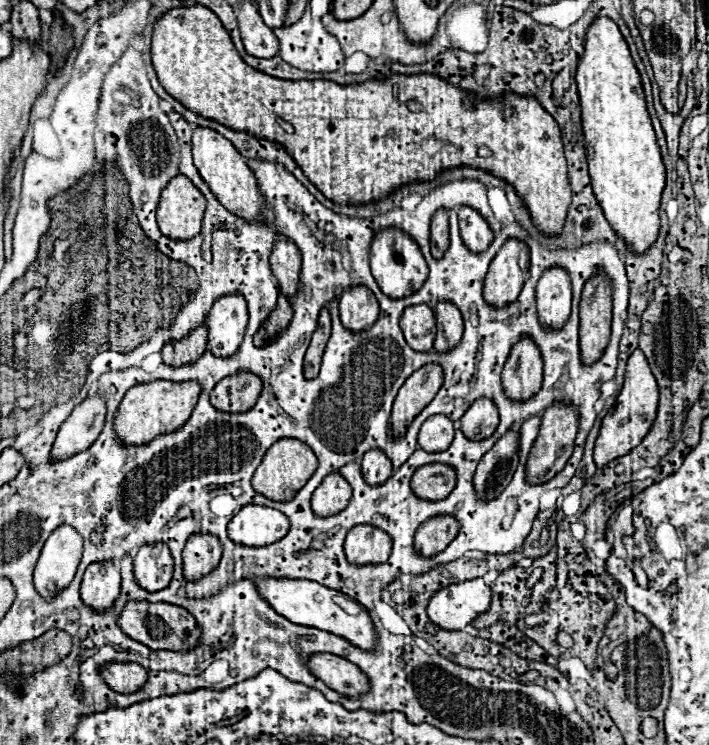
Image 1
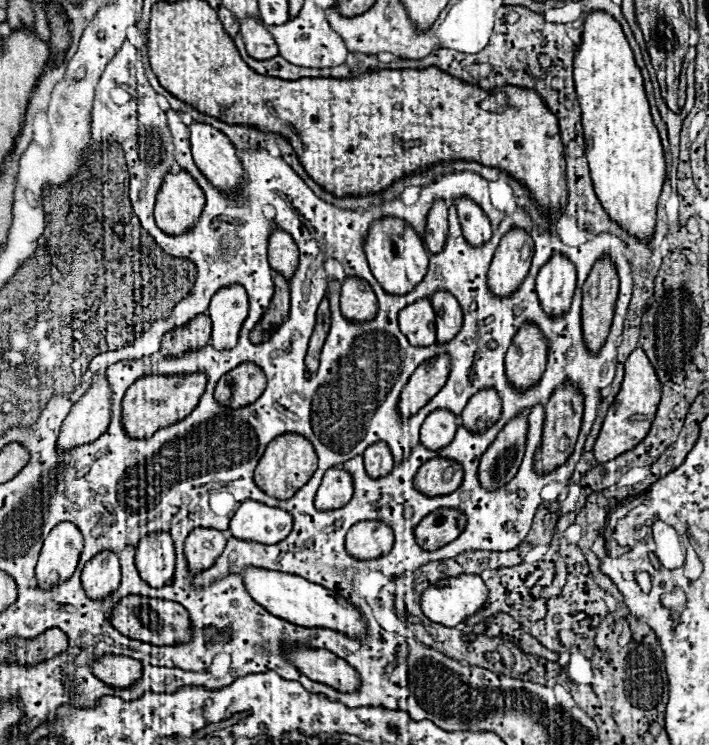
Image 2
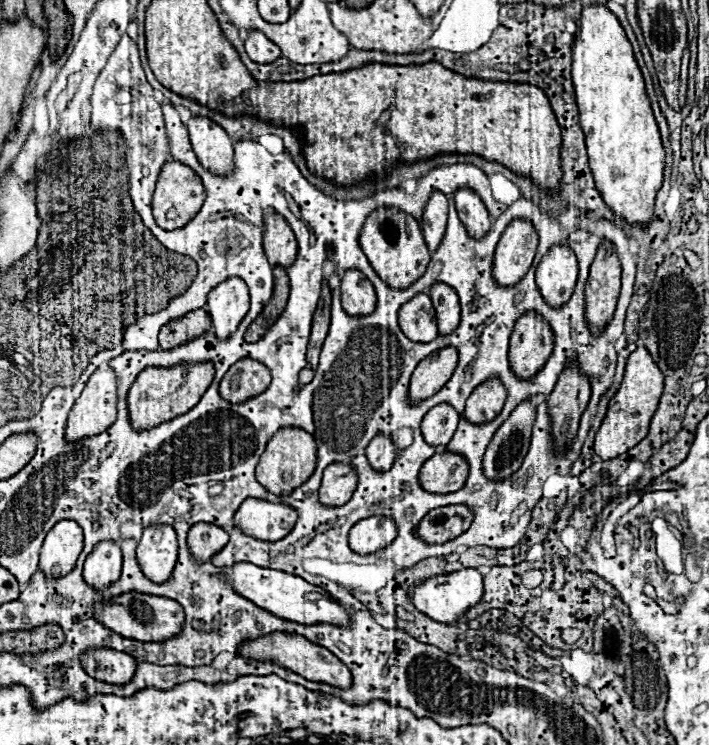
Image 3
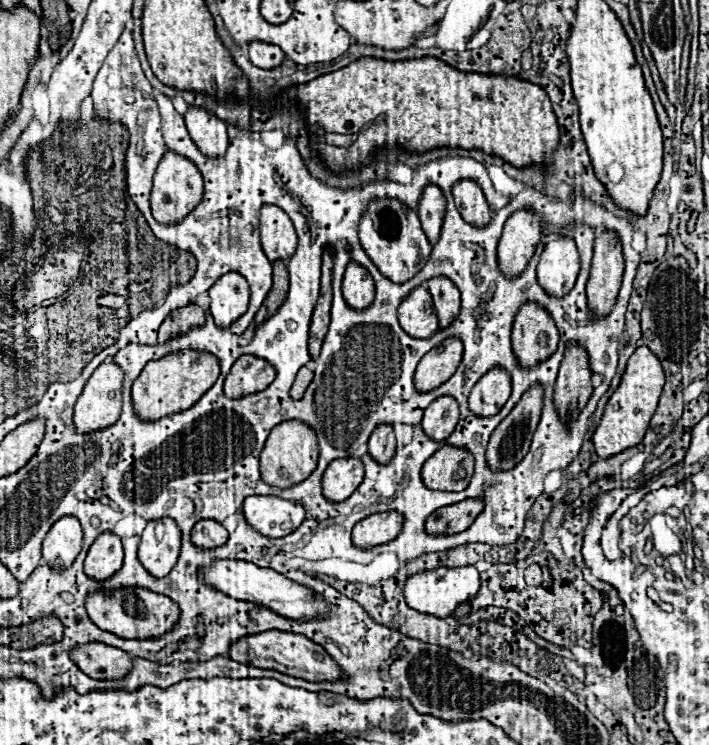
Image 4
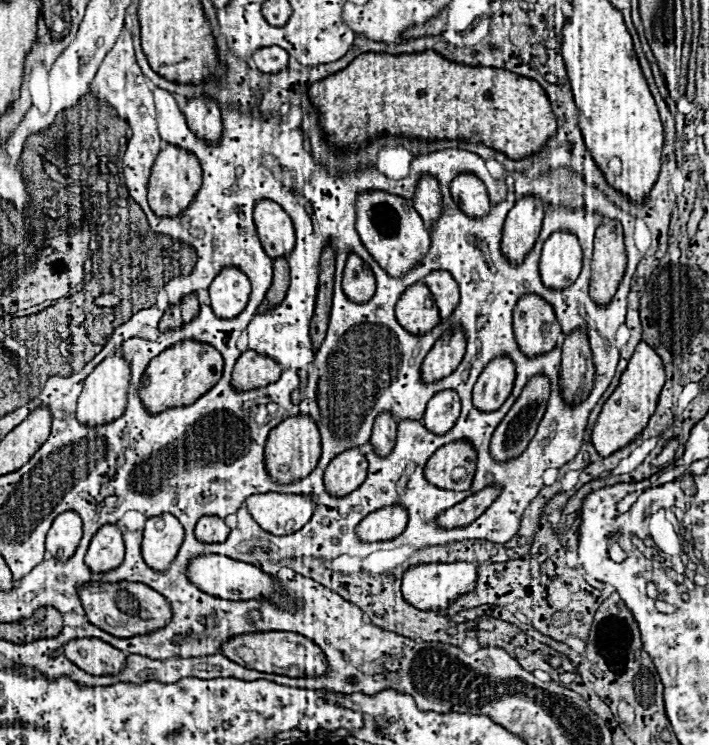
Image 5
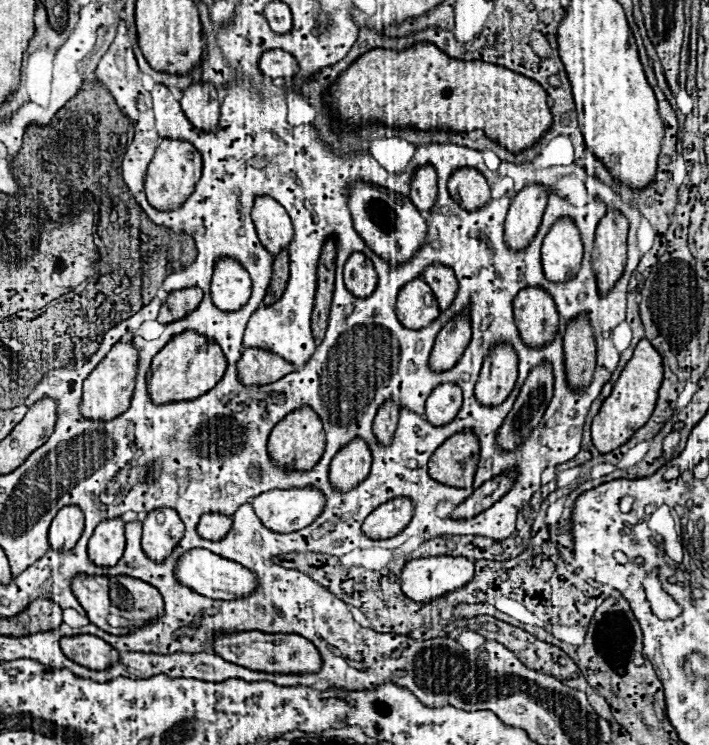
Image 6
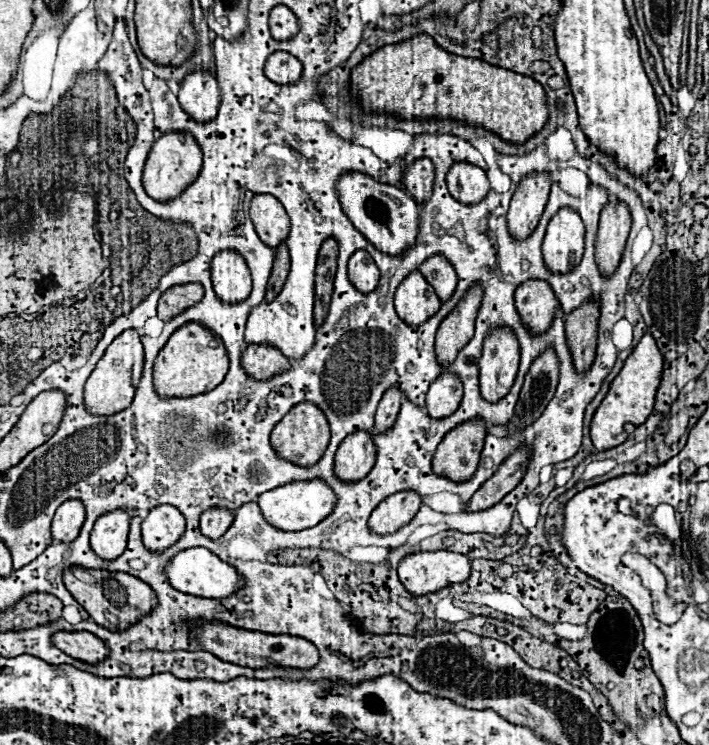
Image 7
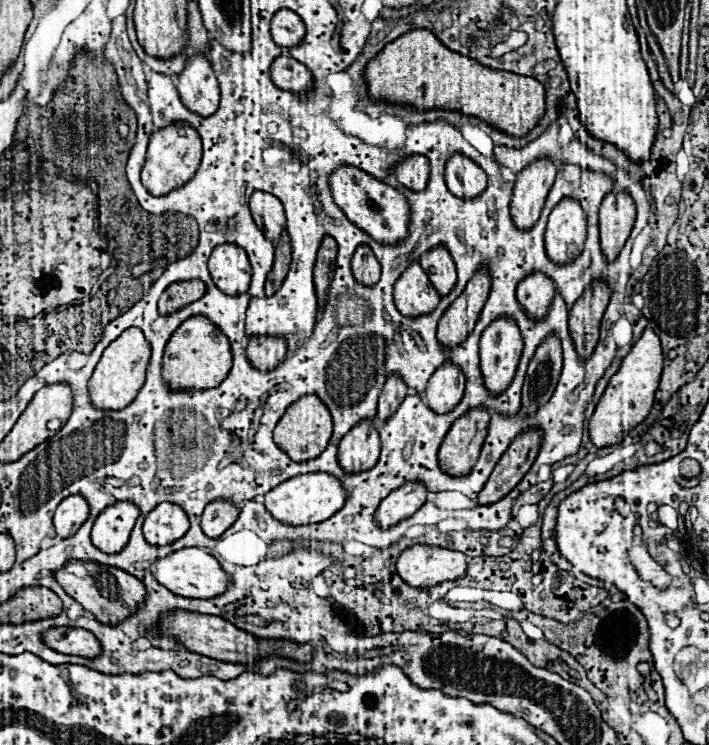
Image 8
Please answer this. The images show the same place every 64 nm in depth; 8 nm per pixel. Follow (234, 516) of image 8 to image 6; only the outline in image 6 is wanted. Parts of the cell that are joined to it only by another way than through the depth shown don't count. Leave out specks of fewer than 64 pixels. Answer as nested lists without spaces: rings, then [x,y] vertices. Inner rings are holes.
[[[210,512],[210,514],[202,514],[200,522],[198,522],[198,532],[200,536],[204,536],[206,540],[222,540],[228,530],[232,528],[232,518],[218,514],[218,512]]]

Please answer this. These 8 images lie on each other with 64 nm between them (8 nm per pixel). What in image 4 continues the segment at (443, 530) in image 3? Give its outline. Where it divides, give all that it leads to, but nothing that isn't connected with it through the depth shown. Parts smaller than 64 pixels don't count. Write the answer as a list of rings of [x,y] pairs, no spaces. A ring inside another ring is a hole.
[[[468,498],[452,506],[438,508],[426,520],[426,530],[432,534],[456,534],[464,532],[476,516],[484,510],[484,498]]]

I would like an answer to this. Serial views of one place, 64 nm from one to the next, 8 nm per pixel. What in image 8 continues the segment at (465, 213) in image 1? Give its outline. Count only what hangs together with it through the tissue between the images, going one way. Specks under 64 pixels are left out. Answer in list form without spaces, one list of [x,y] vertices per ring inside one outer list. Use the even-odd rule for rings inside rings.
[[[452,154],[450,160],[446,162],[444,168],[444,176],[446,176],[446,184],[448,190],[454,196],[478,196],[480,192],[484,192],[486,188],[486,174],[484,170],[472,162],[468,156],[464,154]]]

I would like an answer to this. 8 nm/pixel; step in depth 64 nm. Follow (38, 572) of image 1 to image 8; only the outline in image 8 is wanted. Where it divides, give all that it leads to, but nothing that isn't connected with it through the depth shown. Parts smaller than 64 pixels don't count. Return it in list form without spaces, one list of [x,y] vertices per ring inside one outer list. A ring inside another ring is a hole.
[[[72,494],[64,498],[62,504],[58,504],[56,514],[54,514],[56,534],[60,538],[72,536],[72,532],[76,532],[84,524],[84,520],[88,520],[88,514],[90,514],[90,506],[84,496]]]

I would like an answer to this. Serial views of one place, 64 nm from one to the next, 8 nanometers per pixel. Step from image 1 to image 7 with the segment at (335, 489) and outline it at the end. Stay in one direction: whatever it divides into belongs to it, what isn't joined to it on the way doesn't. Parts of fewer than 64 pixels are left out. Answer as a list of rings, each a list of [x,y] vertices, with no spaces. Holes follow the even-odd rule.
[[[356,430],[348,434],[336,452],[336,476],[340,480],[360,480],[360,476],[366,476],[372,470],[372,464],[376,462],[376,446],[370,432]]]

